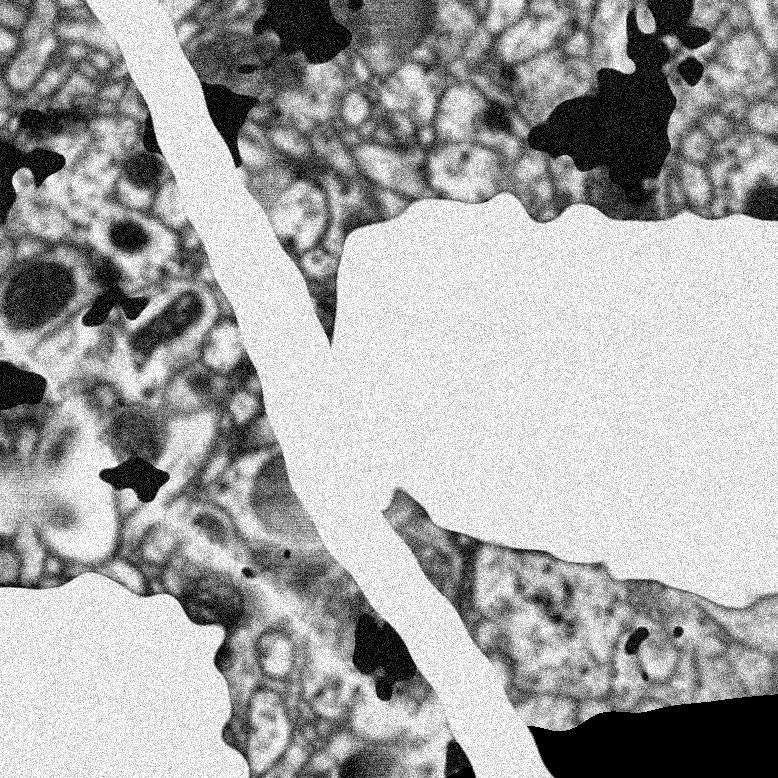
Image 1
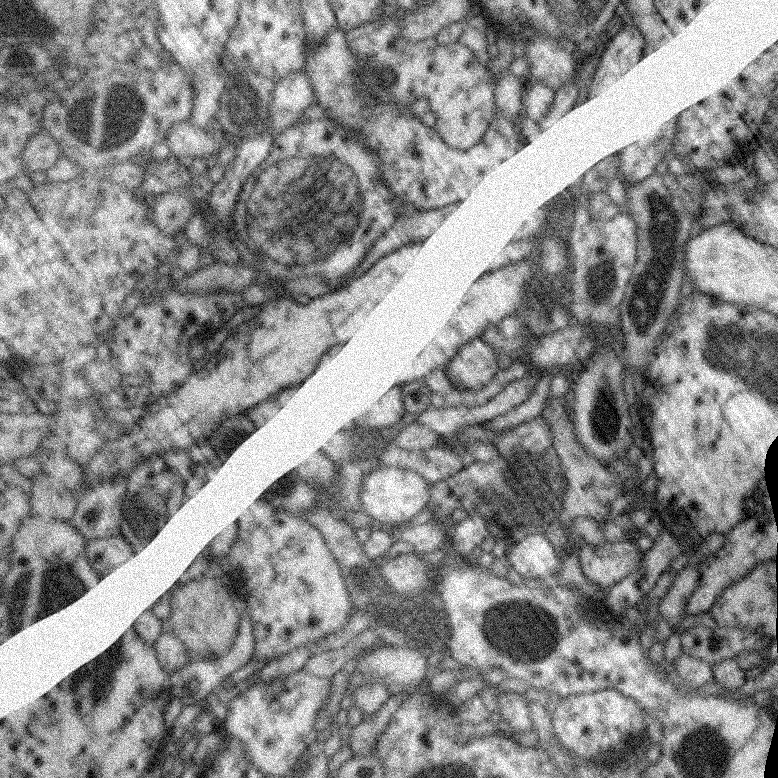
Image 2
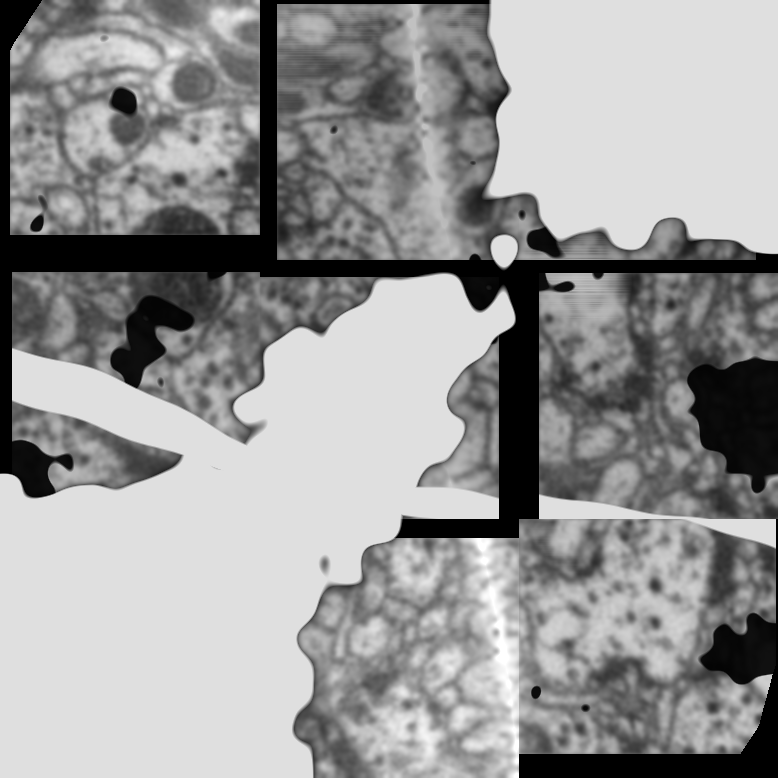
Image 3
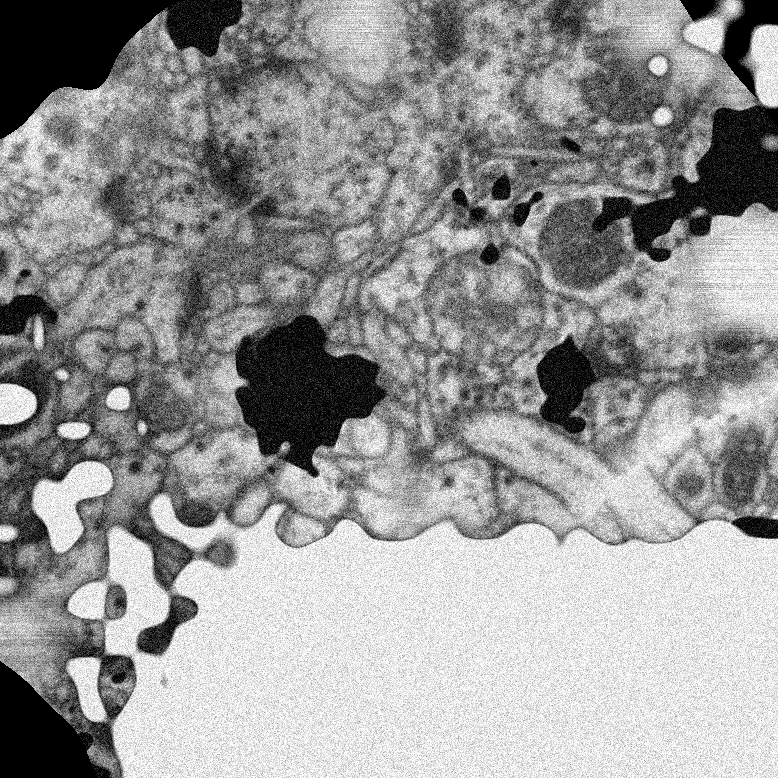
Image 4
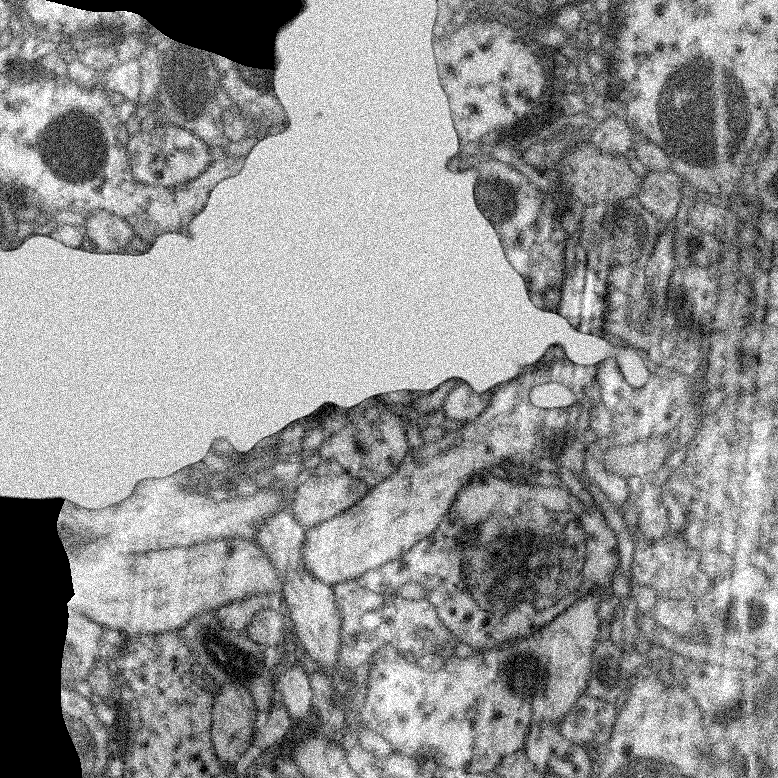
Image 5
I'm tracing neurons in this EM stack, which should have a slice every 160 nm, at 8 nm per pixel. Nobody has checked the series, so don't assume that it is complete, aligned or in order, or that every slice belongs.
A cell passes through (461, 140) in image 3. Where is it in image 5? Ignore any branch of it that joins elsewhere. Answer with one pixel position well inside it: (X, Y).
(314, 614)

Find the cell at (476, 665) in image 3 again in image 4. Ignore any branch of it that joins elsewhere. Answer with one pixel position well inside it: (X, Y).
(117, 417)

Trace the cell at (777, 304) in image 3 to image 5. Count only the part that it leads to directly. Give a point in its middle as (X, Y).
(170, 157)

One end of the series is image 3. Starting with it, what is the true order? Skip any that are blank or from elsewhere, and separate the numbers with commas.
3, 4, 5, 2, 1

